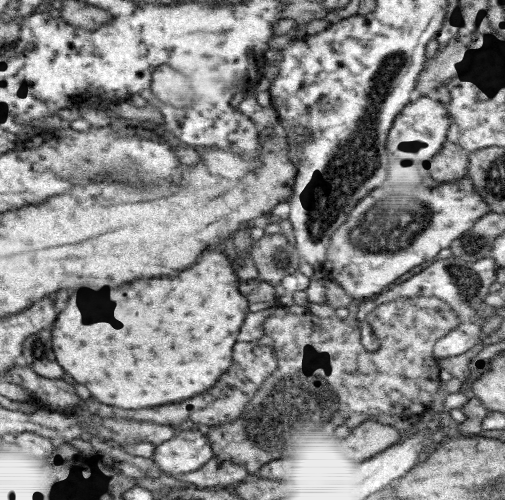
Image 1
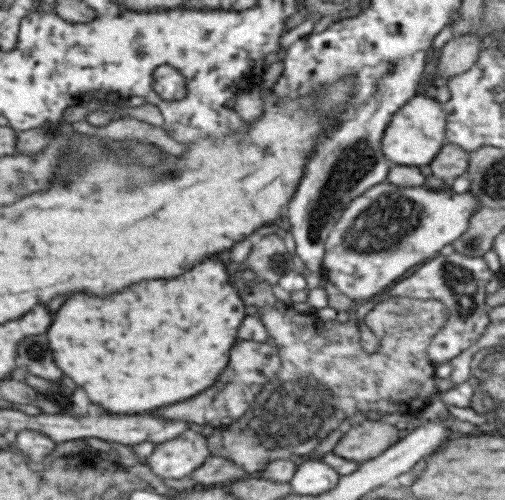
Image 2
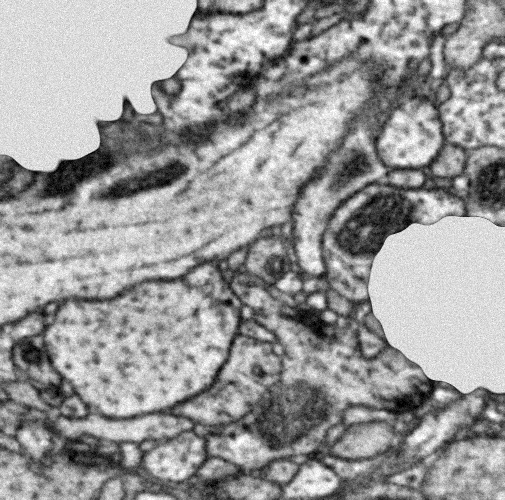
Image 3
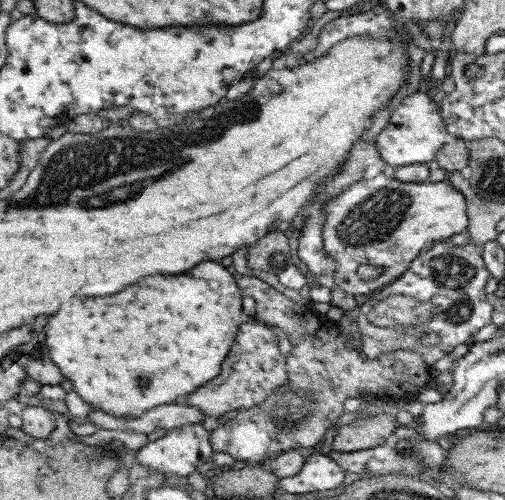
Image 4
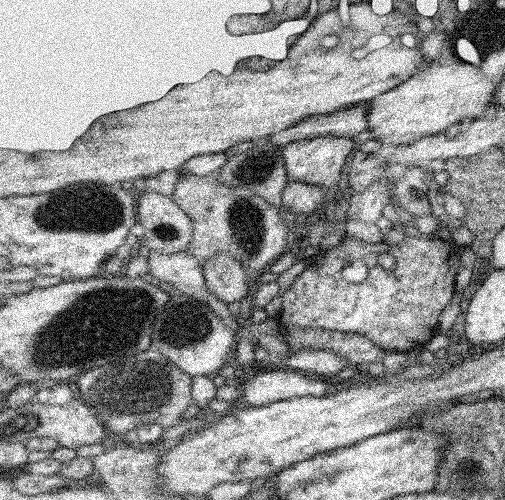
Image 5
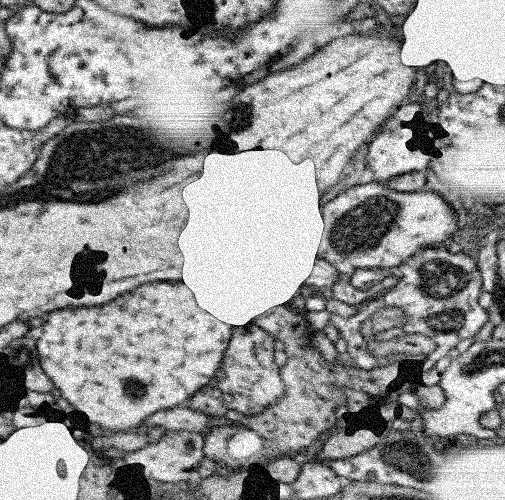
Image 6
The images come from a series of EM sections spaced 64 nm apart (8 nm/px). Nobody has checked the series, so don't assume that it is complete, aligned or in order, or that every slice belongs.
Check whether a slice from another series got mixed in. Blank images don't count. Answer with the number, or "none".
5

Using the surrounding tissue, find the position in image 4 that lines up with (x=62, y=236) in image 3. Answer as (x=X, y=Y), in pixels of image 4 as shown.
(x=57, y=243)

